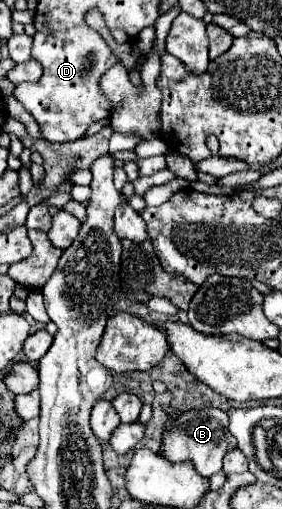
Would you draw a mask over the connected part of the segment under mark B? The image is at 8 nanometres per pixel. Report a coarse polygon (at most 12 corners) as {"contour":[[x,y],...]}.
{"contour":[[189,409],[163,441],[173,463],[221,471],[237,441],[221,409]]}

